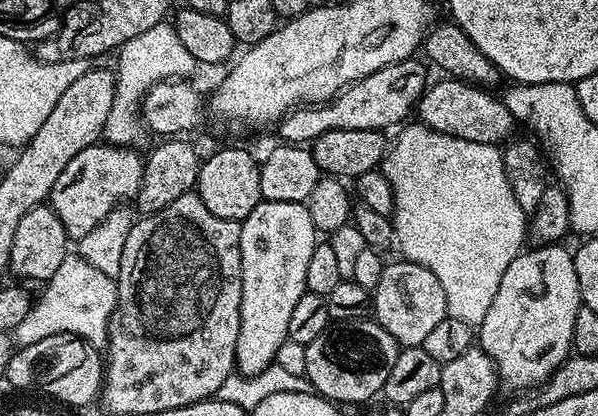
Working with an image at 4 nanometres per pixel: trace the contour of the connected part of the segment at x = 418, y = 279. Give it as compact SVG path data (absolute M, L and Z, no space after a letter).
M397 259L393 265L392 262L385 264L382 279L378 279L378 287L372 293L372 308L374 320L386 331L390 331L390 335L394 335L394 339L402 347L423 346L426 335L430 335L431 329L448 316L446 291L442 291L442 283L438 283L437 277L426 267L403 259Z

